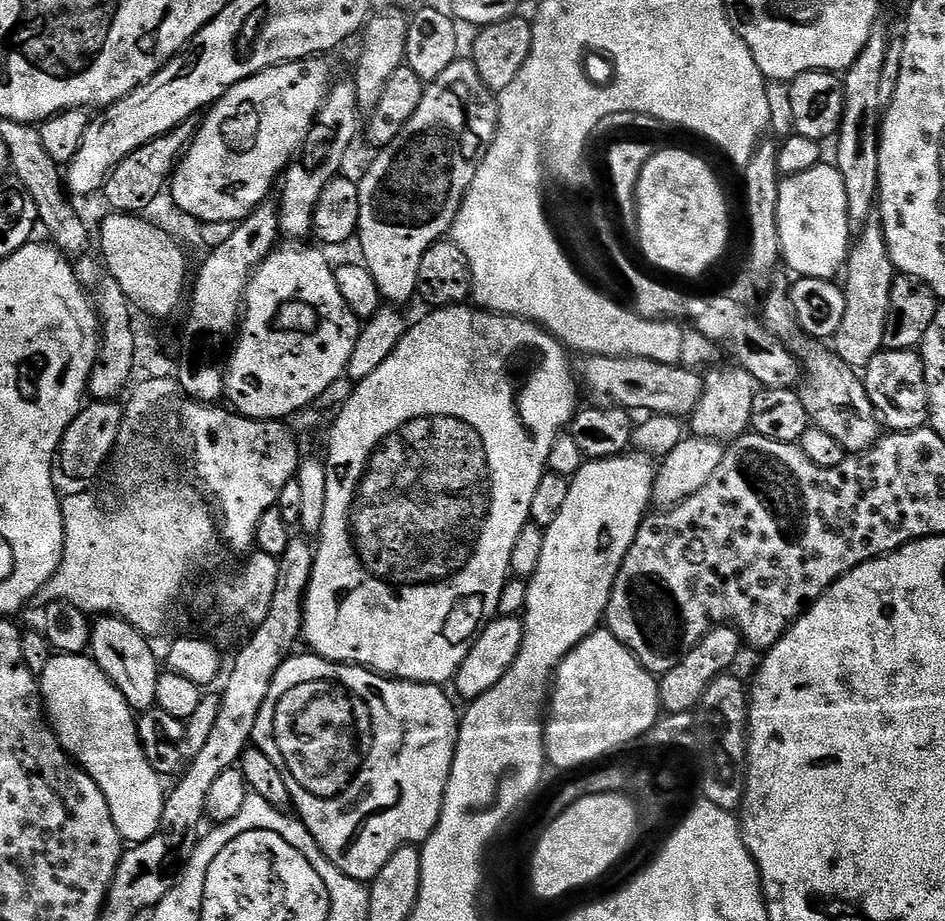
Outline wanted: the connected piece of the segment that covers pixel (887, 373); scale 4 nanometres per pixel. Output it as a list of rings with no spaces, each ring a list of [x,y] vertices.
[[[884,348],[862,370],[866,394],[869,395],[872,408],[885,429],[892,432],[913,432],[929,423],[928,387],[924,359],[919,351],[890,350]]]

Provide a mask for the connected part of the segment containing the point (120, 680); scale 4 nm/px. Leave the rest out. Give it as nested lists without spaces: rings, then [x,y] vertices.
[[[101,616],[92,626],[90,655],[133,710],[147,710],[156,703],[162,668],[156,665],[156,652],[152,644],[153,641],[134,630],[130,622],[119,620],[116,616]]]

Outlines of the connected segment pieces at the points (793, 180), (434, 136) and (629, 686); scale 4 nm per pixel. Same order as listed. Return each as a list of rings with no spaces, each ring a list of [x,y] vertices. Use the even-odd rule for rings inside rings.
[[[822,162],[814,166],[814,170],[806,170],[806,174],[794,174],[781,179],[778,238],[783,263],[797,277],[836,280],[845,271],[854,234],[850,230],[846,185],[842,183],[842,174],[838,174],[831,163]]]
[[[457,58],[453,64],[446,66],[446,71],[438,74],[438,78],[425,87],[422,103],[419,104],[418,110],[414,110],[414,118],[410,118],[410,122],[406,122],[406,126],[402,126],[402,134],[398,134],[398,138],[394,138],[394,142],[390,142],[390,146],[381,148],[375,153],[376,157],[373,158],[372,165],[365,170],[364,177],[359,177],[360,213],[358,214],[358,226],[360,230],[358,241],[360,240],[360,252],[364,255],[361,256],[362,263],[368,267],[370,274],[374,274],[374,282],[378,282],[380,295],[389,305],[404,306],[404,303],[411,296],[415,297],[417,295],[418,270],[422,266],[422,258],[426,254],[426,250],[430,250],[430,246],[434,246],[451,233],[452,223],[456,221],[458,210],[470,190],[470,182],[474,182],[474,174],[478,170],[482,159],[482,149],[485,147],[486,142],[491,141],[499,120],[498,100],[492,89],[486,86],[486,82],[482,82],[482,78],[478,74],[476,67],[473,66],[471,59]]]
[[[607,630],[592,632],[560,663],[550,688],[550,707],[546,712],[544,751],[549,765],[576,768],[591,760],[600,760],[619,748],[631,745],[661,717],[660,685],[657,677],[641,666],[638,658],[625,644]]]

